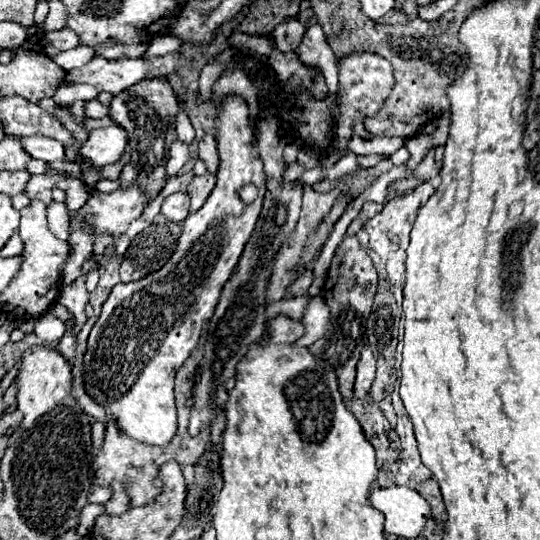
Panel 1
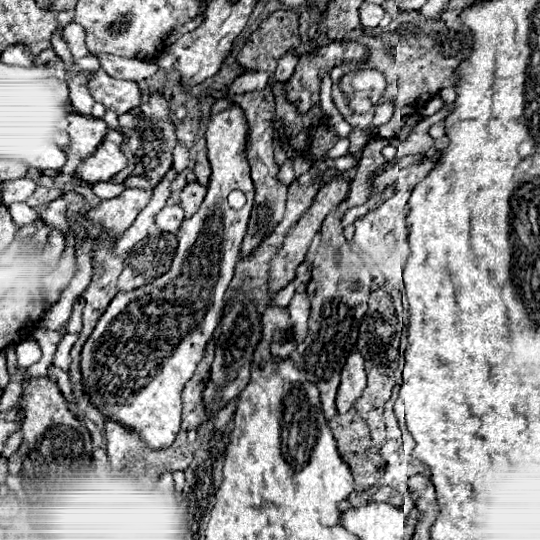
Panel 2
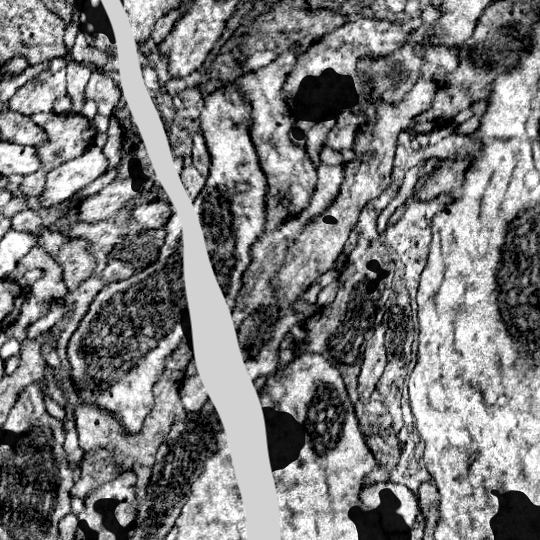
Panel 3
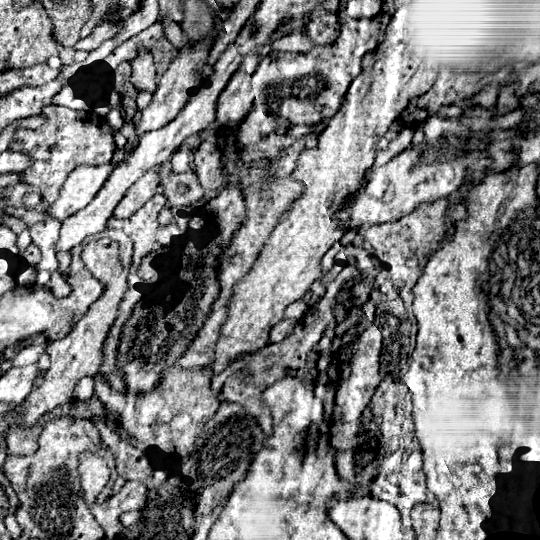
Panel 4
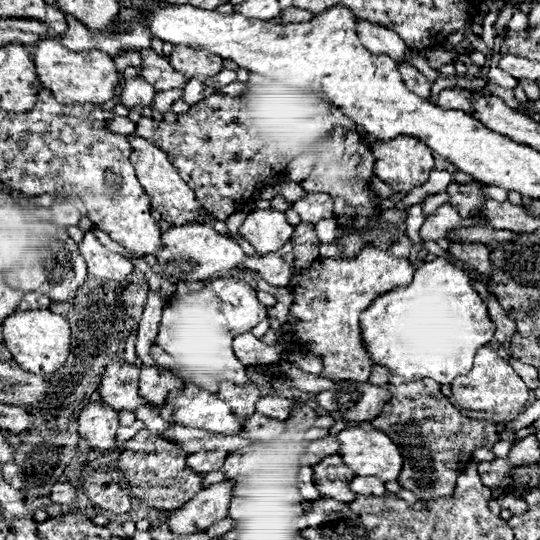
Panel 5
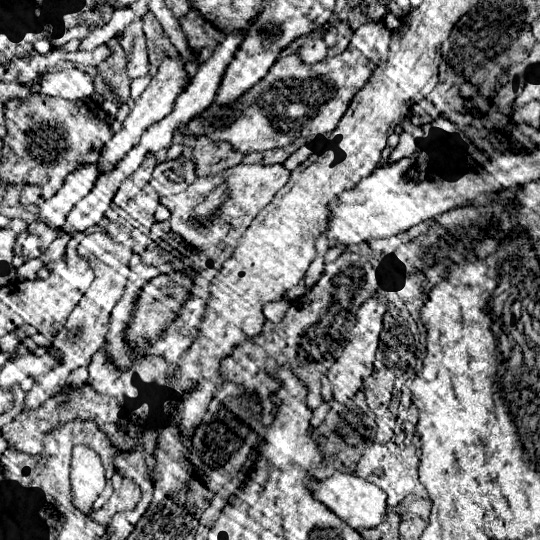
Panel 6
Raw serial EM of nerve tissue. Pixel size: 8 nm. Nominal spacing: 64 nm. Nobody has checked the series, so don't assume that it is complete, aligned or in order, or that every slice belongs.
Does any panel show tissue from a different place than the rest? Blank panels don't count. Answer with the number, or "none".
5

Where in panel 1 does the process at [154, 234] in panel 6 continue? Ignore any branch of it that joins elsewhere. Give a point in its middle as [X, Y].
[175, 208]

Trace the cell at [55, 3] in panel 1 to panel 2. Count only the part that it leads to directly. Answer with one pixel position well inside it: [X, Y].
[74, 34]

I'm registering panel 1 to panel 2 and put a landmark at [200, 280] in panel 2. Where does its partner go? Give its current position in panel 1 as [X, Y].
[195, 276]

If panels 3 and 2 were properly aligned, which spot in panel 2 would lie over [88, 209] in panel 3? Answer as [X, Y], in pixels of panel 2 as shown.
[112, 207]

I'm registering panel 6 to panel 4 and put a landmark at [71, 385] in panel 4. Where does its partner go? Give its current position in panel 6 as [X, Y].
[64, 378]

